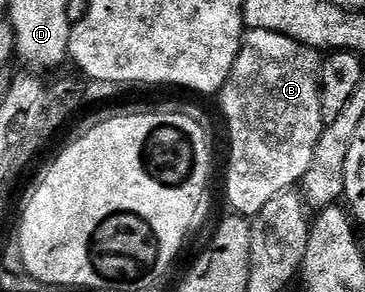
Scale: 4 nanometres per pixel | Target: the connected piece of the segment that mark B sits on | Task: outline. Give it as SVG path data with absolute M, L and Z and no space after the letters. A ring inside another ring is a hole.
M249 30L241 40L241 51L231 68L231 76L225 81L225 86L219 91L221 98L221 110L229 121L229 175L225 178L225 194L229 197L232 209L242 216L258 214L267 204L267 200L275 200L285 190L294 189L300 183L302 176L311 168L311 156L315 156L315 144L319 144L319 136L325 131L325 121L321 111L321 63L322 55L311 46L305 46L301 42L291 40L279 32L267 32L266 30Z

